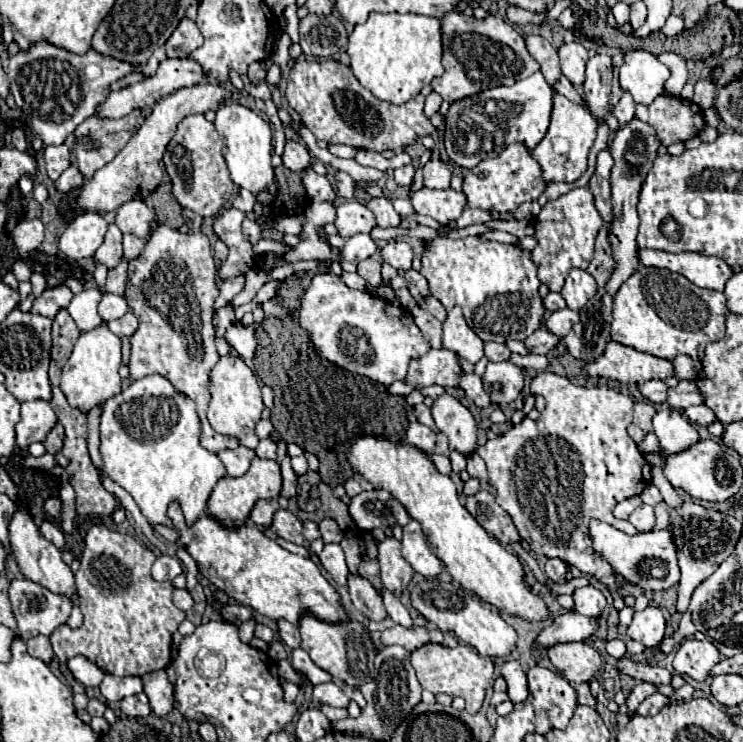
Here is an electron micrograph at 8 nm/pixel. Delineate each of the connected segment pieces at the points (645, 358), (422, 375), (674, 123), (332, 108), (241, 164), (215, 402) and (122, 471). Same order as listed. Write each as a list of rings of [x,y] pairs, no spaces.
[[[609,341],[605,353],[585,365],[591,377],[599,375],[619,383],[645,383],[651,379],[669,379],[675,375],[673,361],[661,359],[649,353],[641,353],[633,347]]]
[[[431,349],[429,353],[411,363],[407,381],[395,381],[388,391],[393,395],[407,397],[415,387],[459,387],[463,373],[465,371],[459,365],[459,355],[449,349]]]
[[[659,95],[649,105],[637,105],[635,117],[653,125],[665,147],[677,141],[687,141],[705,127],[703,111],[693,101],[681,97]]]
[[[295,59],[289,69],[285,97],[289,107],[299,113],[301,123],[311,129],[319,141],[329,145],[345,143],[367,151],[395,151],[411,145],[419,135],[433,133],[433,125],[423,115],[423,95],[417,95],[403,105],[381,101],[371,91],[361,87],[347,65],[335,59]]]
[[[227,103],[217,111],[215,129],[223,139],[223,157],[227,161],[231,181],[247,189],[251,193],[265,191],[273,181],[273,165],[271,165],[271,127],[267,121],[263,121],[257,113],[253,113],[249,107],[239,103]]]
[[[235,355],[221,357],[211,371],[211,403],[207,411],[211,427],[221,435],[231,435],[233,439],[239,439],[239,445],[255,449],[259,443],[259,437],[255,435],[255,425],[261,419],[263,407],[265,405],[261,401],[261,387],[255,373],[243,363],[243,359]]]
[[[153,373],[139,381],[133,381],[125,391],[103,403],[99,449],[105,463],[105,471],[115,483],[119,483],[135,499],[141,513],[147,517],[151,525],[159,523],[171,527],[171,521],[167,517],[167,505],[171,501],[181,503],[187,525],[195,523],[195,519],[199,519],[205,513],[213,487],[221,477],[225,477],[223,463],[215,453],[209,453],[207,449],[201,447],[199,437],[201,437],[201,423],[195,413],[195,403],[187,395],[175,391],[171,381],[165,379],[163,375]]]

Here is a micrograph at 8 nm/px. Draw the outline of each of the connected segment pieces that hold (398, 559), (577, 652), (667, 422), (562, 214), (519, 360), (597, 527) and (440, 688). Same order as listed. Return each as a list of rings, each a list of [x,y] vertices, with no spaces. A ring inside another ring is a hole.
[[[395,537],[381,541],[377,561],[381,565],[381,581],[391,593],[399,593],[409,585],[413,567],[401,555],[401,541],[397,541]]]
[[[557,643],[547,649],[547,655],[569,683],[591,681],[601,667],[601,655],[587,643]]]
[[[661,409],[655,413],[653,431],[661,441],[665,457],[679,453],[699,441],[697,429],[677,409]]]
[[[589,187],[573,189],[567,195],[561,195],[559,199],[543,205],[533,225],[535,225],[535,237],[539,241],[537,247],[531,251],[531,259],[539,265],[537,275],[543,283],[549,283],[551,291],[561,291],[567,273],[573,267],[587,269],[589,261],[593,259],[593,245],[599,227],[603,225],[603,219],[595,209],[595,199],[591,189]]]
[[[513,353],[511,355],[511,361],[515,365],[519,365],[519,367],[523,367],[523,369],[529,369],[531,367],[535,371],[545,371],[547,365],[549,365],[549,361],[547,361],[545,355],[527,355],[527,357],[521,357],[521,355]]]
[[[591,519],[589,529],[587,529],[587,537],[591,539],[593,551],[603,555],[603,559],[607,559],[607,563],[611,563],[613,571],[625,579],[627,583],[639,585],[645,591],[665,591],[677,585],[679,581],[679,567],[677,567],[677,551],[675,545],[671,541],[671,533],[669,529],[663,531],[649,531],[649,533],[637,533],[637,535],[625,535],[623,531],[611,527],[609,523]],[[641,559],[659,559],[661,561],[661,577],[641,577],[637,573],[637,565]]]
[[[427,643],[411,653],[411,665],[423,689],[431,693],[447,693],[463,697],[467,701],[465,711],[469,715],[475,715],[481,709],[487,687],[493,681],[493,661],[489,657],[479,655],[471,645],[457,645],[455,649],[449,649],[445,645]]]

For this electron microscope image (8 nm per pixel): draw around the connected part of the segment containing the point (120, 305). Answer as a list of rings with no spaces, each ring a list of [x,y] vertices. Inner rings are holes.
[[[103,293],[103,299],[99,303],[99,315],[103,317],[105,323],[123,317],[129,311],[125,299],[121,295],[111,295],[111,293]]]

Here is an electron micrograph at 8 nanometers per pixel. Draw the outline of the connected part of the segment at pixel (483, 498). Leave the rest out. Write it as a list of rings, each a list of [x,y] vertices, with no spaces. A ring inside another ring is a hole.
[[[481,489],[479,493],[465,497],[465,507],[477,519],[477,523],[487,533],[491,533],[499,543],[519,541],[519,533],[509,517],[509,513],[497,505],[495,497],[489,491]]]

